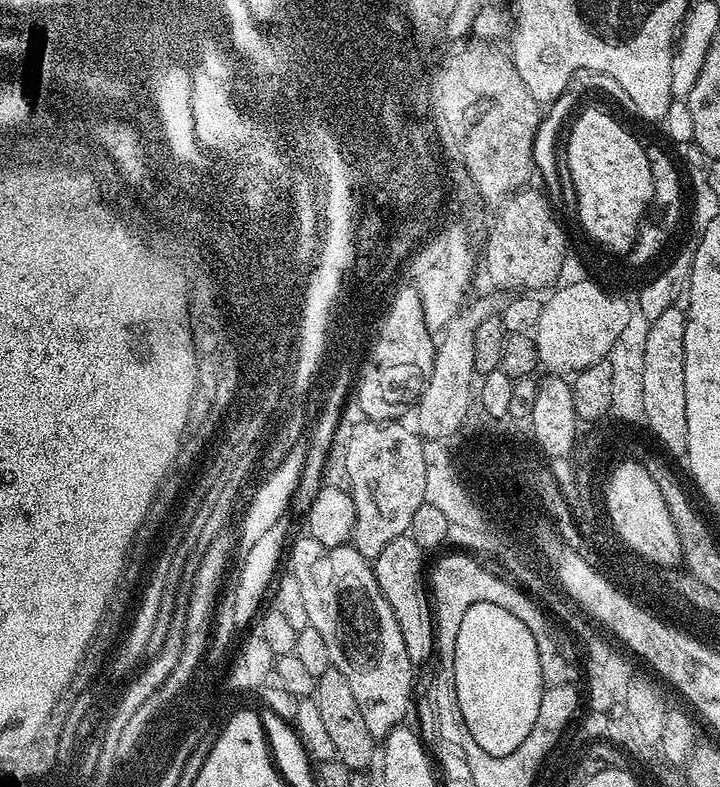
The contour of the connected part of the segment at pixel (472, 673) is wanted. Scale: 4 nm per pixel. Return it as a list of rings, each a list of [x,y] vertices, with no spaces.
[[[478,602],[470,606],[470,610],[462,614],[462,626],[458,626],[458,642],[454,642],[452,680],[456,683],[458,706],[462,710],[464,725],[470,730],[474,742],[482,746],[484,755],[502,756],[517,750],[534,726],[539,702],[546,687],[539,665],[538,646],[524,622],[491,602]]]

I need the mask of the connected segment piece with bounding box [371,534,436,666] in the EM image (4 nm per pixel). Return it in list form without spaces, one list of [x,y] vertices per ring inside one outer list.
[[[407,534],[394,538],[394,542],[388,543],[378,554],[378,558],[371,561],[372,573],[386,598],[390,602],[390,610],[394,610],[394,618],[398,618],[398,630],[402,630],[402,642],[406,642],[406,658],[410,658],[413,666],[420,666],[433,659],[434,645],[436,642],[436,626],[432,614],[432,601],[430,599],[430,588],[426,583],[426,564],[424,568],[425,549],[414,542],[414,538]]]

